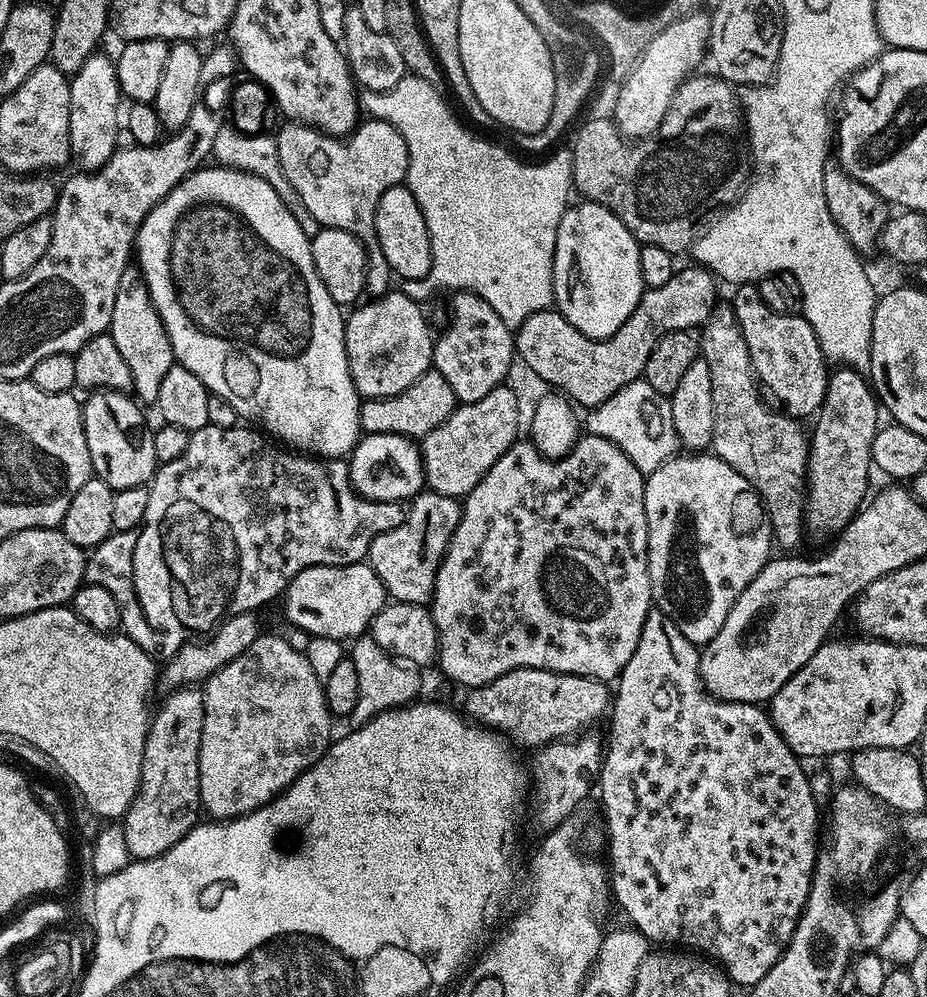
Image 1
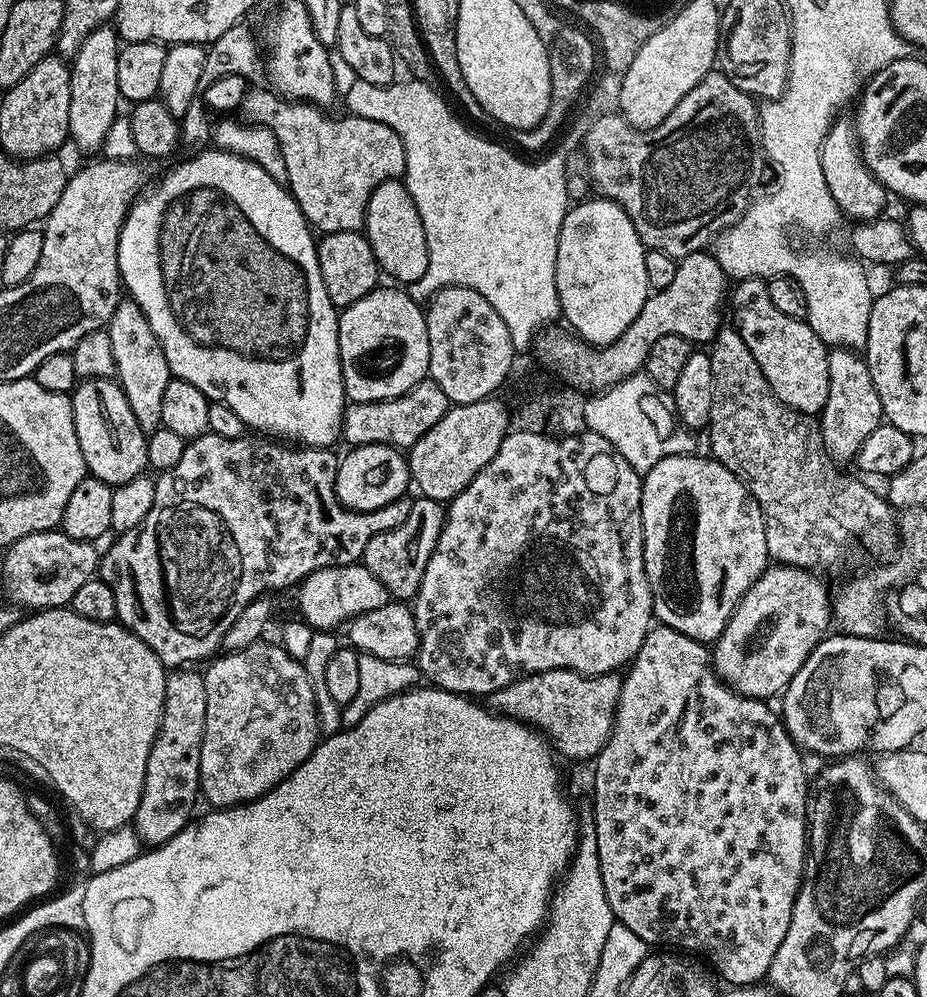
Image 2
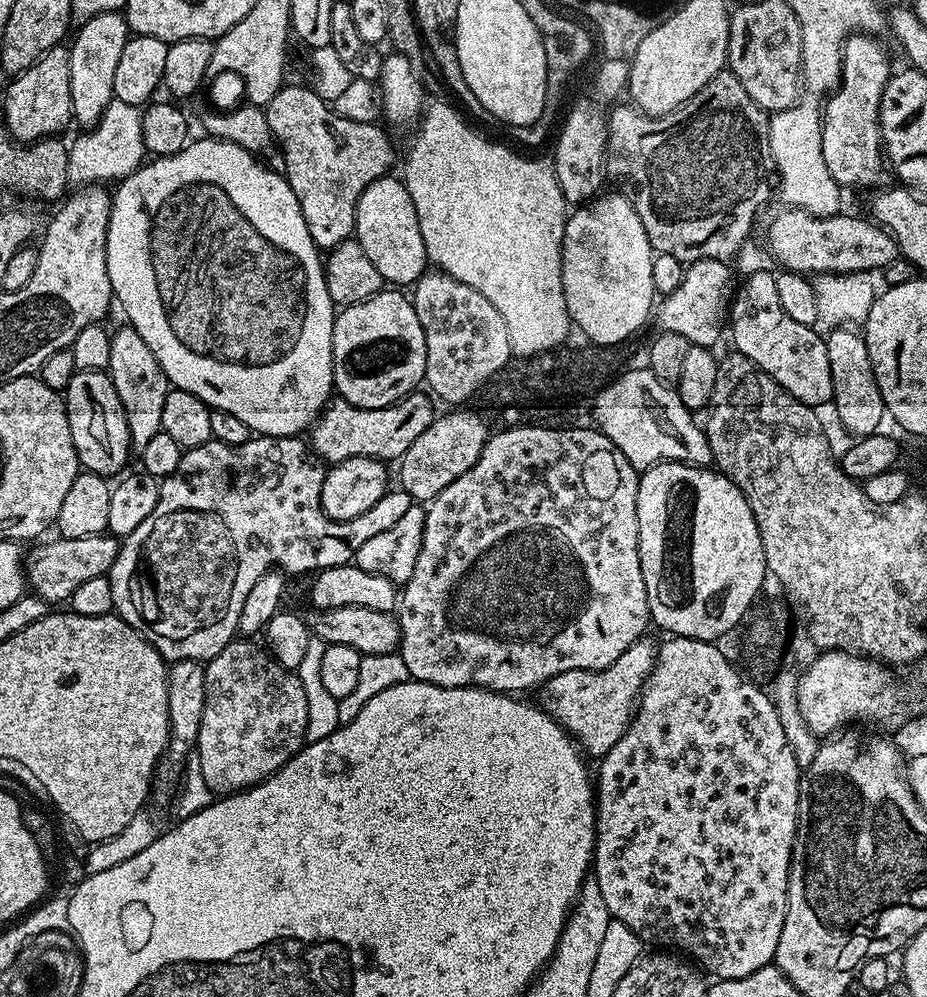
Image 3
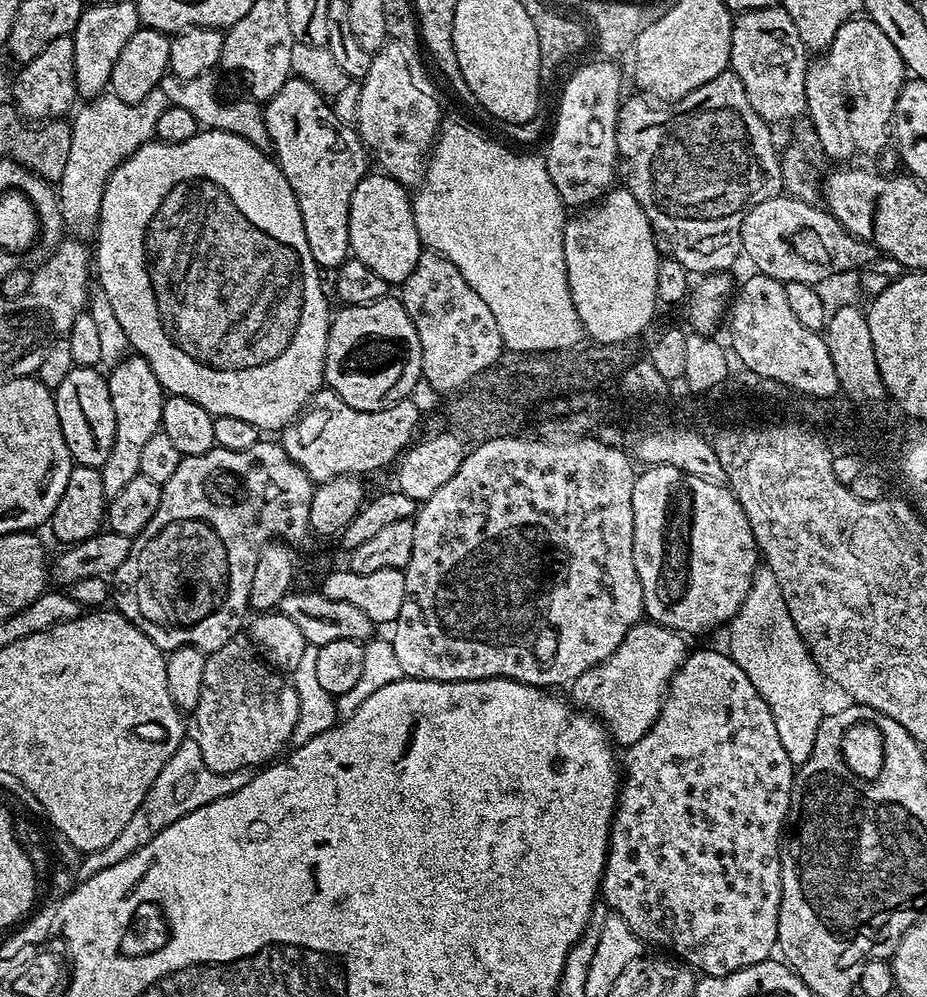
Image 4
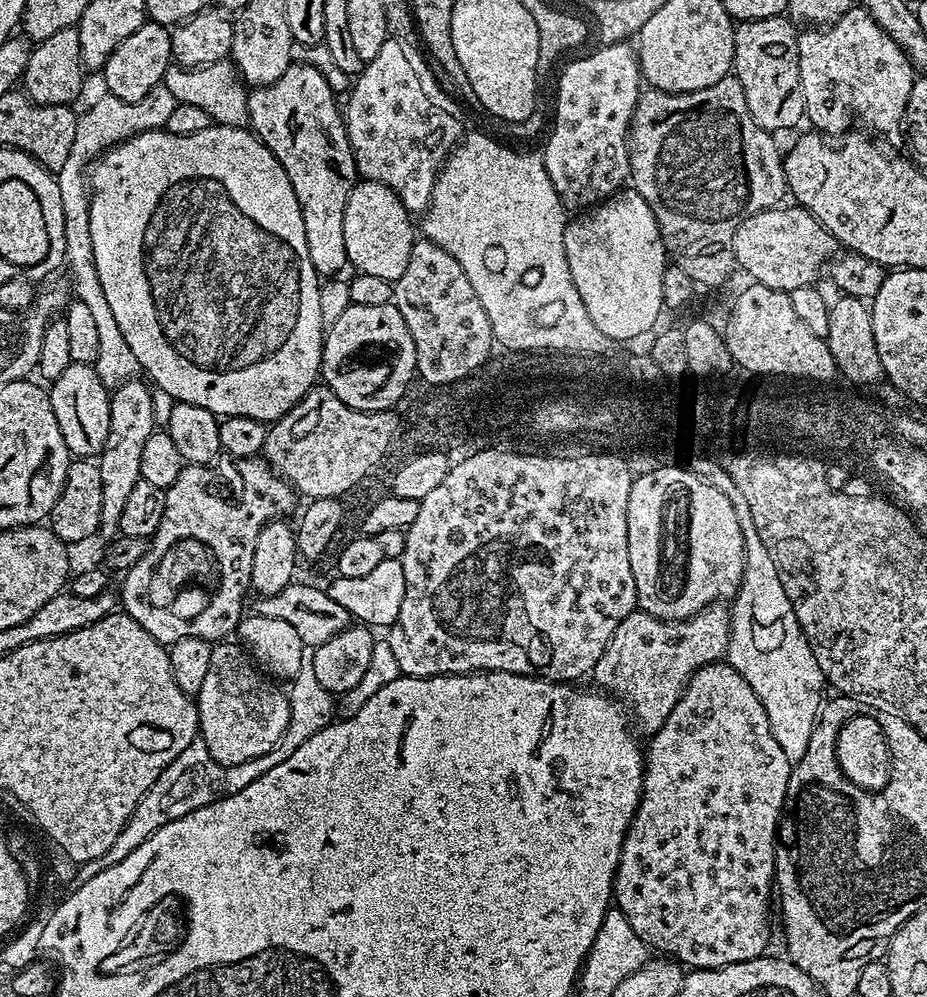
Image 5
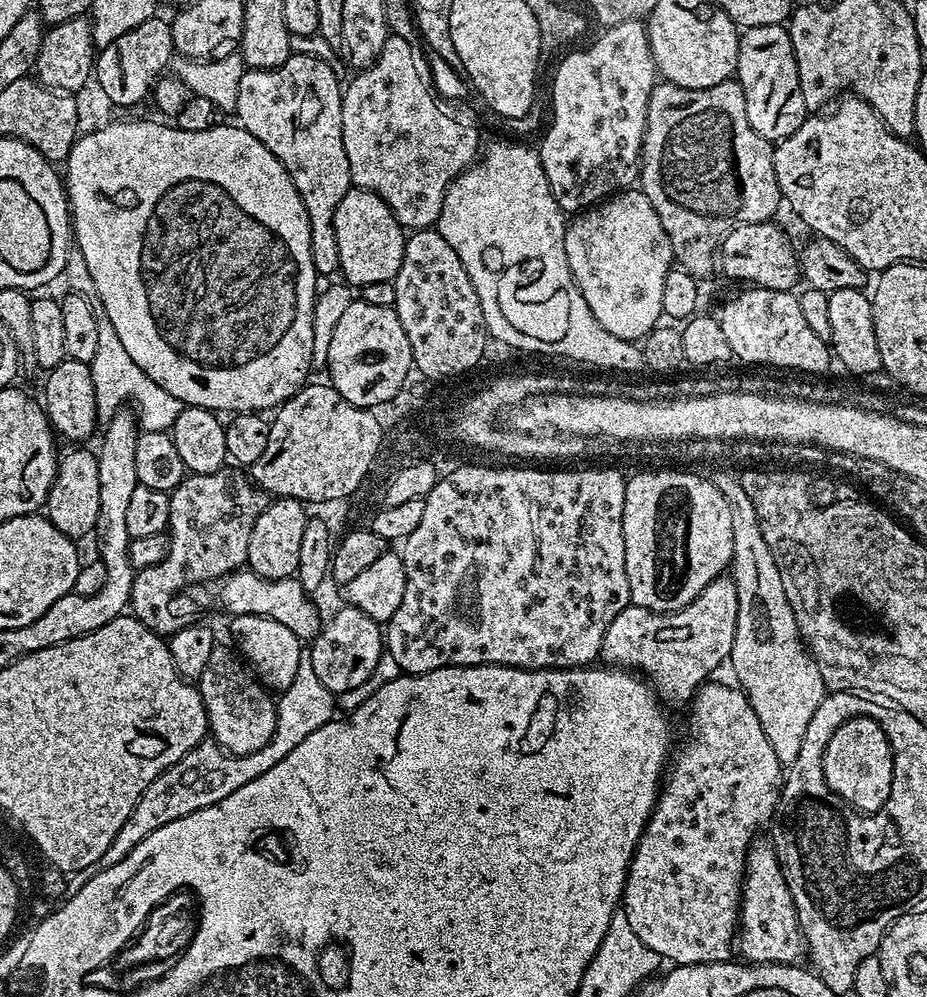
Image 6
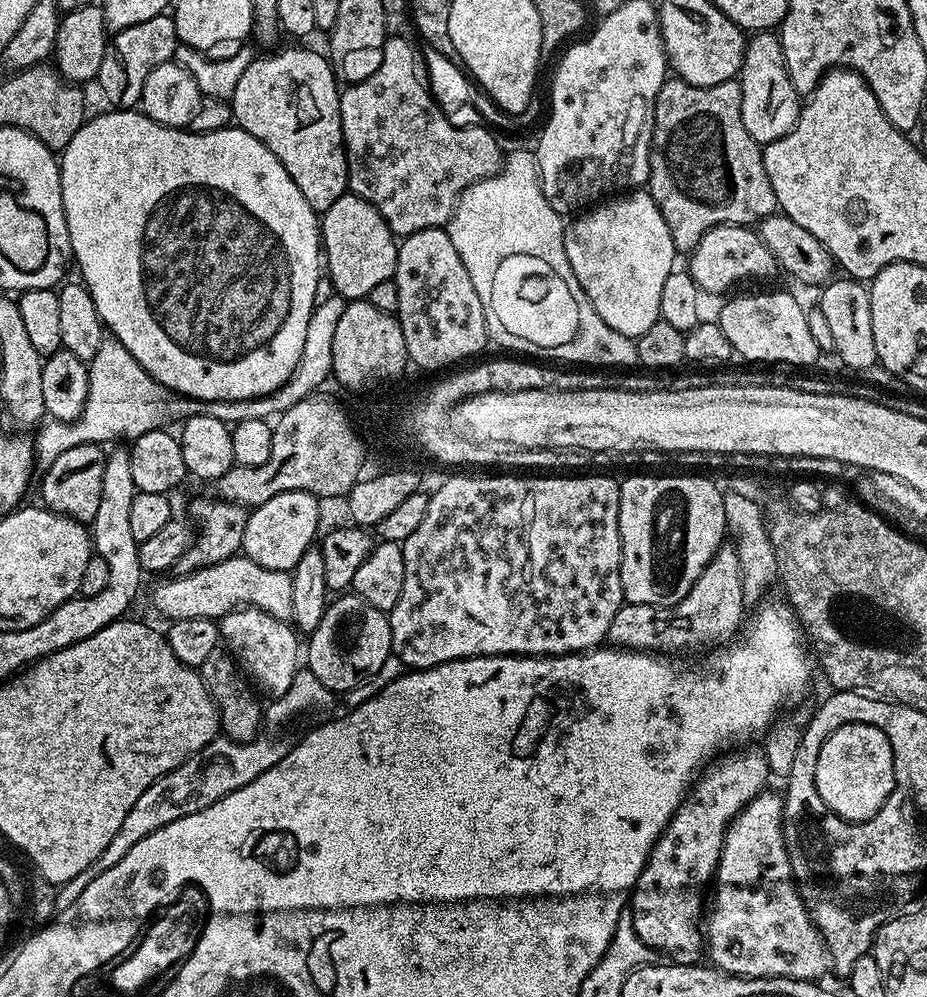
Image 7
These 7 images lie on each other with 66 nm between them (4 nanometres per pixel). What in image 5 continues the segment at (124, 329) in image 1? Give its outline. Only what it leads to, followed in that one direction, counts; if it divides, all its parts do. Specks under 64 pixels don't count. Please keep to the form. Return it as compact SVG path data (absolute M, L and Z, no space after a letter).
M140 378L125 380L111 389L110 434L106 434L106 446L98 457L102 474L102 522L99 531L101 537L112 538L117 535L128 495L141 480L142 449L146 446L146 438L150 438L150 434L157 427L152 393L153 389Z

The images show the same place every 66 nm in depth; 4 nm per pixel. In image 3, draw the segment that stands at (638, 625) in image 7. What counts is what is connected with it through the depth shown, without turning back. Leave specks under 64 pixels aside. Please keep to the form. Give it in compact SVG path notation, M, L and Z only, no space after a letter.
M641 638L622 658L602 670L566 670L540 685L539 707L550 713L589 757L602 758L631 726L640 692L656 664L657 651L655 643Z

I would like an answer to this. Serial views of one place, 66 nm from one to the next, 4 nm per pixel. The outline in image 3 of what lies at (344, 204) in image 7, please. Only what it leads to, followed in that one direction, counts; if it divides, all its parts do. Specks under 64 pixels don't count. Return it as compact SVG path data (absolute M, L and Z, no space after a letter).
M389 174L370 182L366 190L362 190L362 198L358 198L356 207L356 231L354 239L366 250L370 262L374 262L378 274L389 285L415 285L424 275L430 261L426 254L426 242L422 242L422 230L418 226L418 210L414 210L414 198L410 198L410 190L403 179Z

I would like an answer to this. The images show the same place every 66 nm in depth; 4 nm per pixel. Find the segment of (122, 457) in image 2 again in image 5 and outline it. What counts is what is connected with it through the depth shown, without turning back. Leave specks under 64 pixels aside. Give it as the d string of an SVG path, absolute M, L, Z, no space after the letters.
M90 364L66 366L60 377L51 381L47 394L69 453L76 458L99 457L106 446L106 434L110 434L110 392L98 378L95 367Z

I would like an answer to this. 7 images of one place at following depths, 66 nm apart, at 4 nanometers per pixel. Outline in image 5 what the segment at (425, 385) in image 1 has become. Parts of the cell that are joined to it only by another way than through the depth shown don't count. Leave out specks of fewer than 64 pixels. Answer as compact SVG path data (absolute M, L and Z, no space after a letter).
M314 386L281 420L275 421L269 427L262 456L301 497L308 496L309 501L344 498L344 495L387 454L396 431L398 436L402 428L402 420L400 424L396 414L392 410L359 412L346 406L346 402L342 402L342 398L335 396L327 386Z

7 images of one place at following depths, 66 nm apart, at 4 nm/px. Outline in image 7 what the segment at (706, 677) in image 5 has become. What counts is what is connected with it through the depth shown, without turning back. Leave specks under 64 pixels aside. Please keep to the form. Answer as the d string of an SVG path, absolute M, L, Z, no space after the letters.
M759 747L749 752L738 751L742 750L721 755L724 756L721 760L713 759L699 773L672 821L656 839L646 866L632 887L630 911L638 938L657 954L665 952L673 964L694 964L701 959L699 956L706 948L702 931L702 913L706 908L704 884L713 883L728 825L759 792L765 791L764 783L770 779L767 758Z

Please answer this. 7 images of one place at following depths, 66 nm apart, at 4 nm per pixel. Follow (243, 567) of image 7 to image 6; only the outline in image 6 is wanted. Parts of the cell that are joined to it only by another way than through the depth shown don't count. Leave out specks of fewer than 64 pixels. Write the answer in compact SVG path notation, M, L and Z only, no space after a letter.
M237 570L219 581L220 604L228 611L229 617L240 615L260 615L273 619L286 626L290 633L297 636L301 642L315 640L322 627L322 616L316 609L316 604L305 591L300 581L287 576L281 580L267 580L251 570Z

